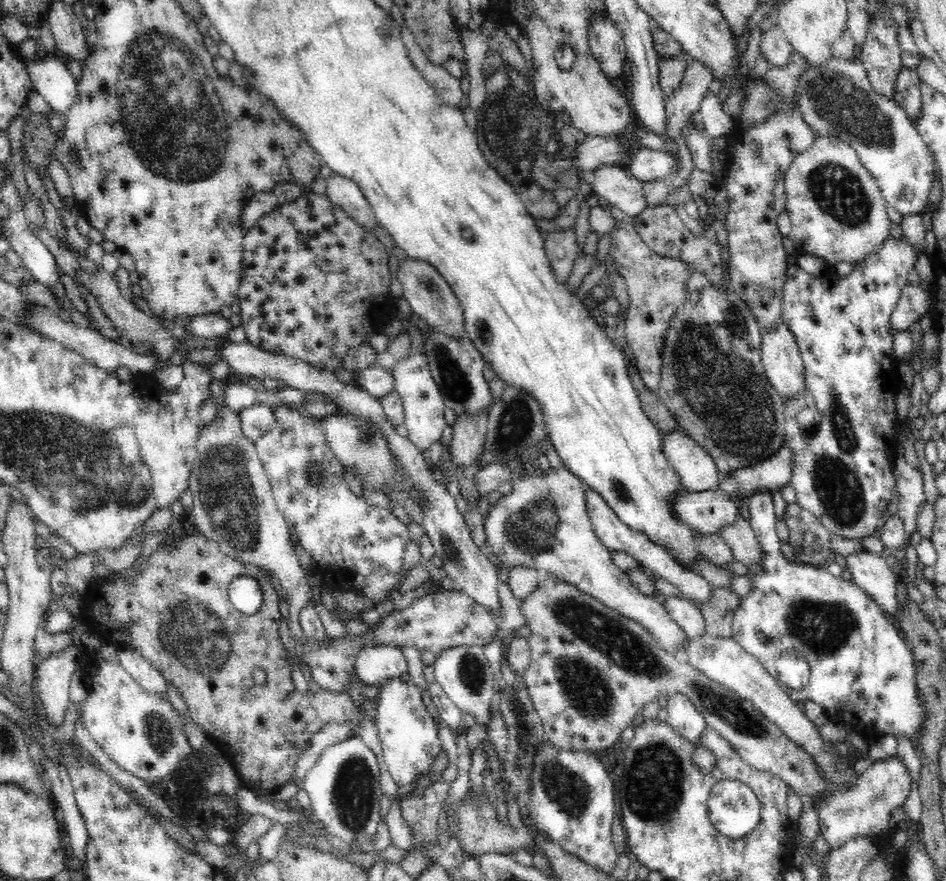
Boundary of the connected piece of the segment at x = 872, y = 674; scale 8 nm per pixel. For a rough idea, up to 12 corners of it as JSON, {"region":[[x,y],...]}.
{"region":[[771,494],[732,637],[776,680],[804,655],[832,722],[914,744],[914,655],[856,583],[786,559]]}

